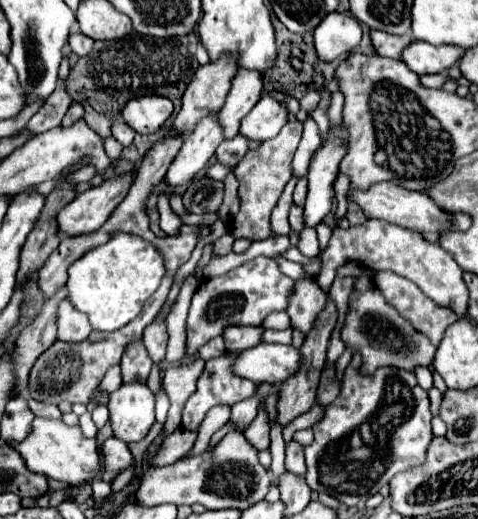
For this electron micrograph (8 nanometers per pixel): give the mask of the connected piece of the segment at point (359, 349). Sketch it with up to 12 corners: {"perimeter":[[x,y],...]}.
{"perimeter":[[375,287],[353,291],[341,327],[361,373],[429,367],[437,349]]}

